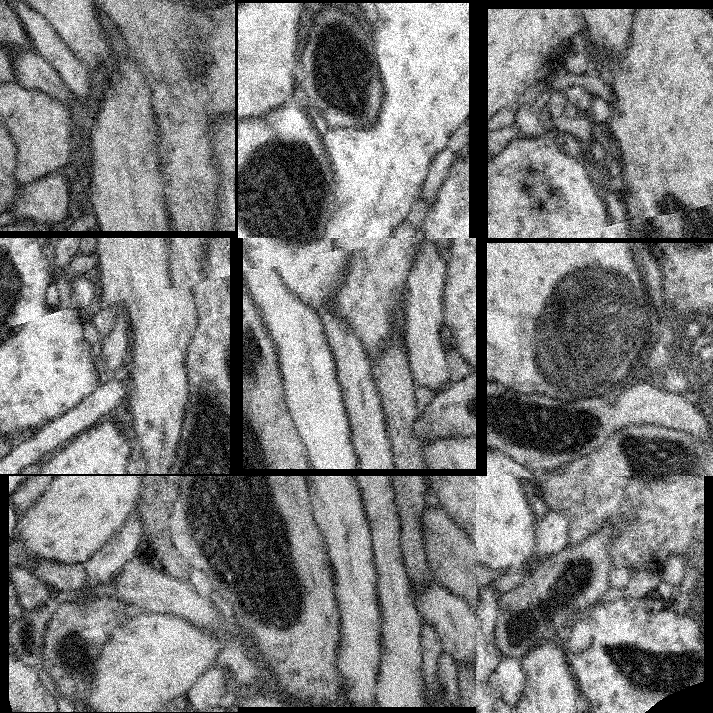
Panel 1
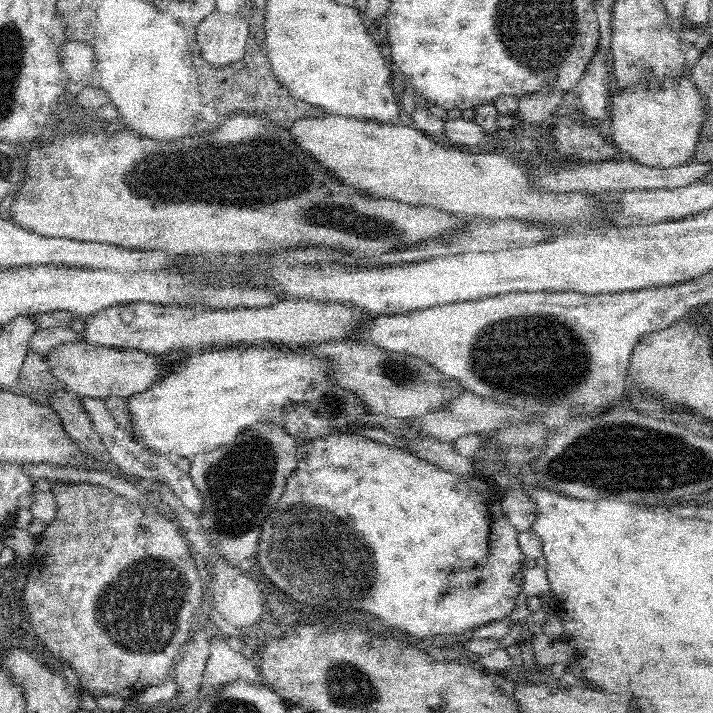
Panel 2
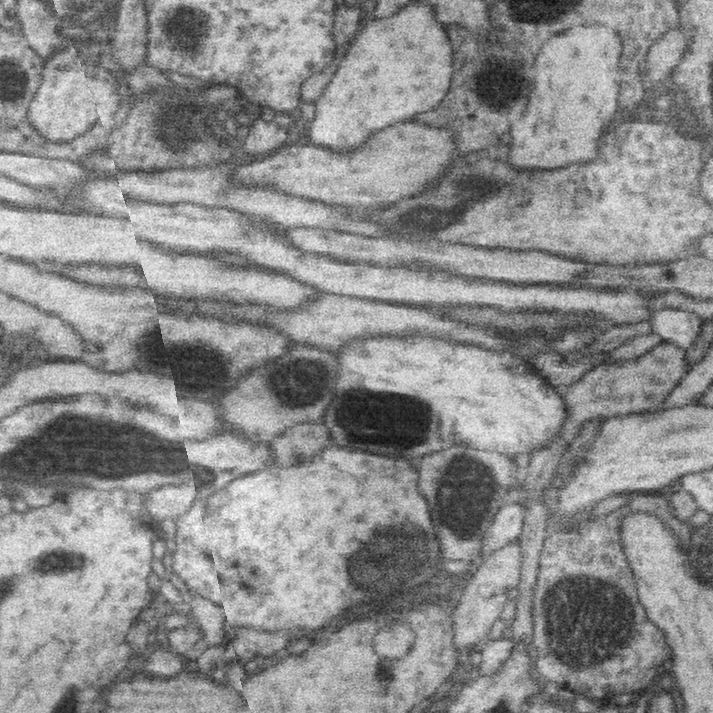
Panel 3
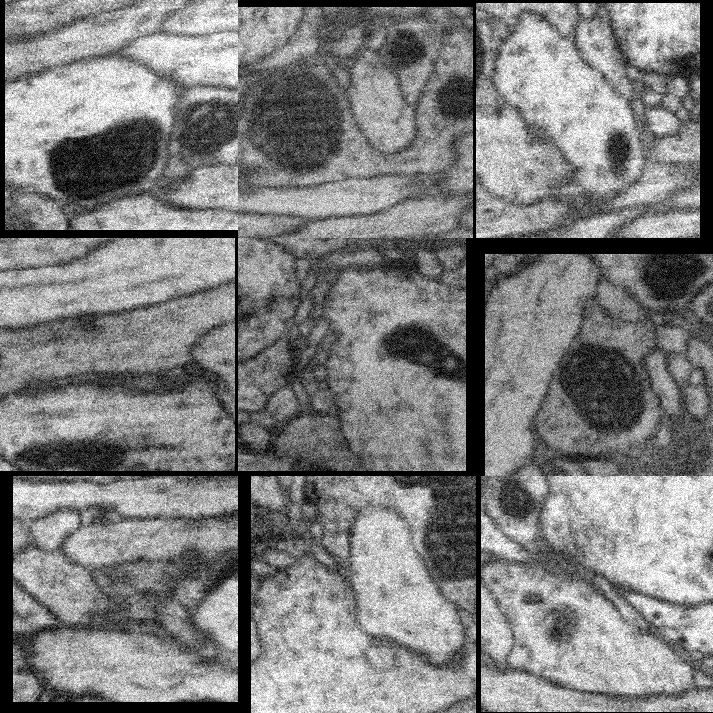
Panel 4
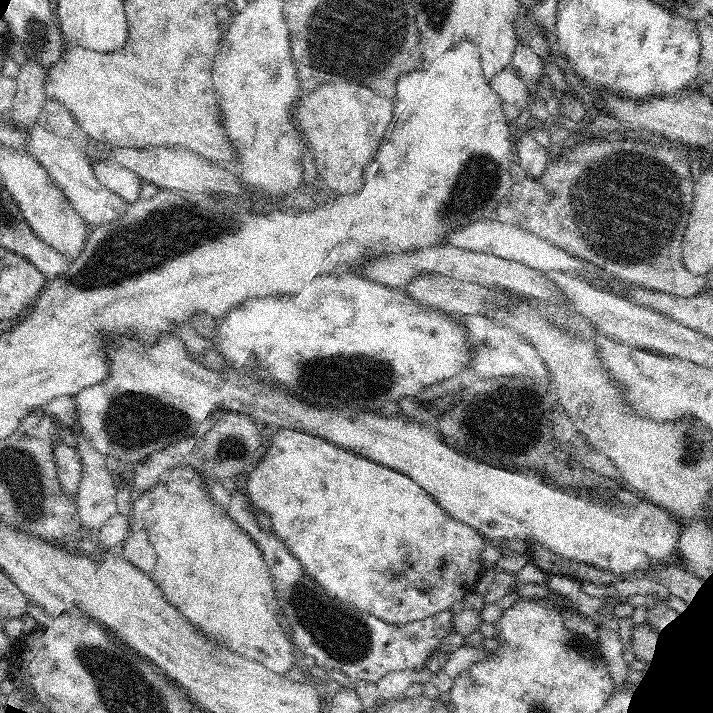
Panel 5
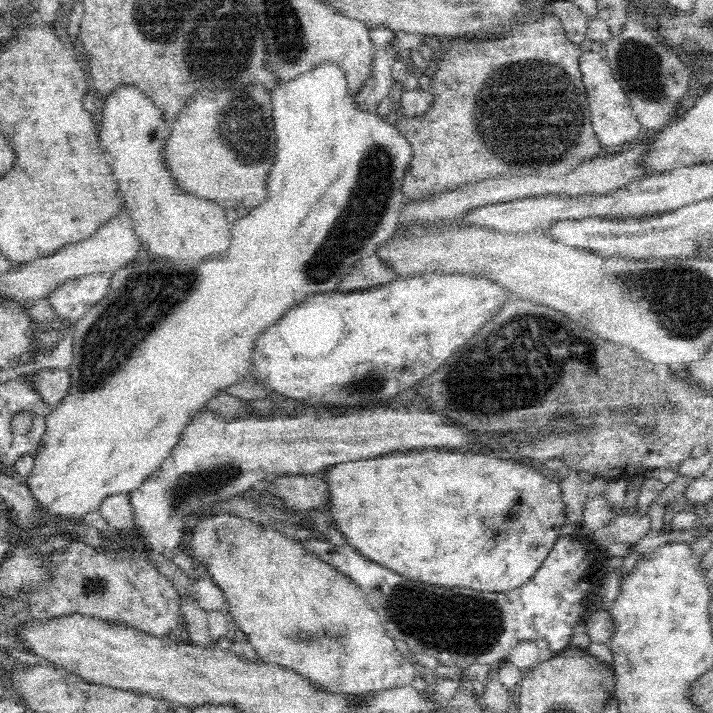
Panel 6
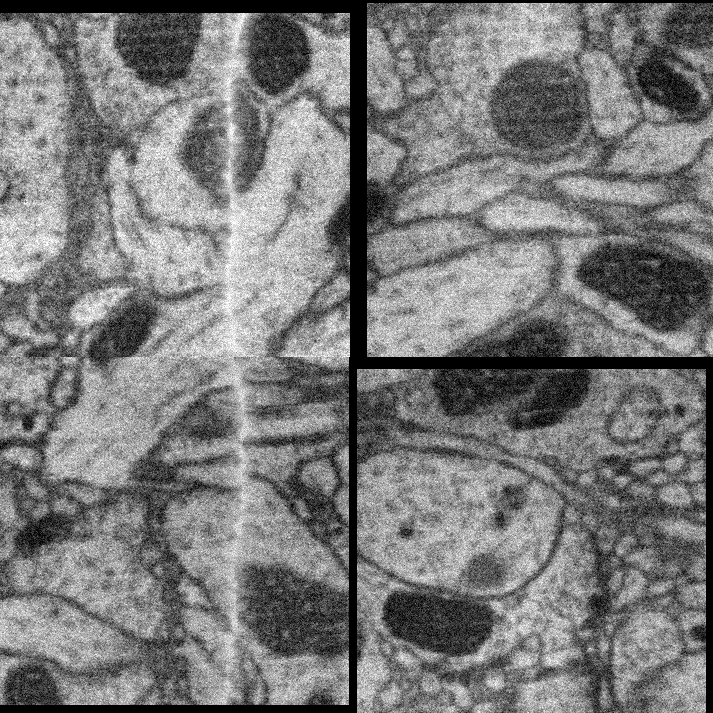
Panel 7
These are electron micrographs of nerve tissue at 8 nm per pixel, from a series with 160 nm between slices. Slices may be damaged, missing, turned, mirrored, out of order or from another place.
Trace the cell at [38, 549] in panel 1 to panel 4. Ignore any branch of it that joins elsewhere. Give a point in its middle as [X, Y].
[566, 102]

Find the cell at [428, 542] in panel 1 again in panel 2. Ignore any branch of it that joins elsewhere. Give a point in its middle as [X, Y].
[83, 370]

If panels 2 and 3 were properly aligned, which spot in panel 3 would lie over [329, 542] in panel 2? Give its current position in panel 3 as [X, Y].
[386, 553]

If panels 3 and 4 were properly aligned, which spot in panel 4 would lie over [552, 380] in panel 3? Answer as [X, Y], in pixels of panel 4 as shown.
[175, 595]

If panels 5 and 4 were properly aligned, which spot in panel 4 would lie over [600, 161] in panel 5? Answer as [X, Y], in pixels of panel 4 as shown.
[248, 92]

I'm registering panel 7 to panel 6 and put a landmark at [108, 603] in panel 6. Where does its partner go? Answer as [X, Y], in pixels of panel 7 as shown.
[100, 602]

